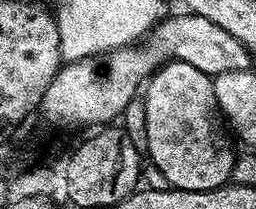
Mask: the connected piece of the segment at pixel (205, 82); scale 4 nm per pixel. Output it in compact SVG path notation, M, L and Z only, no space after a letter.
M170 61L152 74L142 98L149 140L147 156L166 175L171 188L210 191L229 184L238 153L228 142L226 122L214 99L212 78L198 71L198 67L190 67L190 63Z

